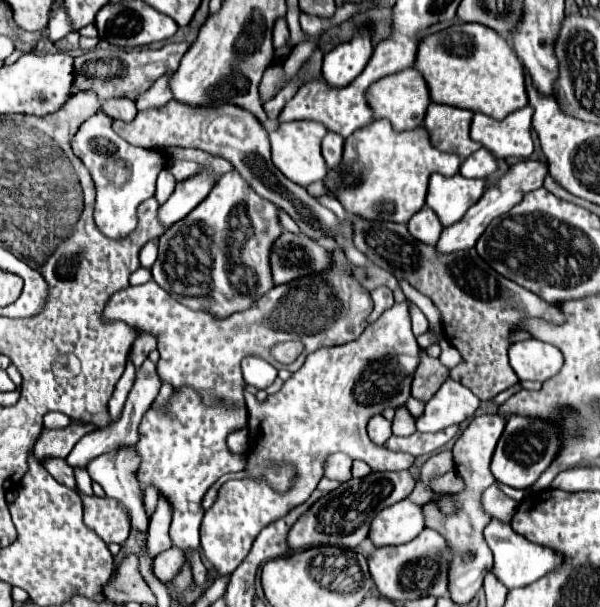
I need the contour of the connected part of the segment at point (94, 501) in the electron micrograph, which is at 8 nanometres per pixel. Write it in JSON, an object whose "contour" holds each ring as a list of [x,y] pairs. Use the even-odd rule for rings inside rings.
{"contour":[[[79,494],[83,502],[83,522],[93,530],[105,544],[123,544],[131,532],[129,516],[115,498]]]}

